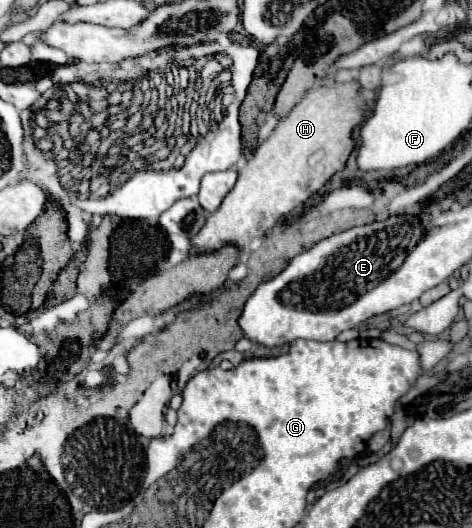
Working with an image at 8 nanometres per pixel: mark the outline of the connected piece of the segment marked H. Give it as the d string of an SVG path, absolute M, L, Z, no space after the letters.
M356 81L334 83L310 91L278 121L267 141L256 147L218 211L210 213L200 233L190 239L192 253L208 255L226 245L236 245L240 253L246 253L254 237L272 229L280 217L302 205L324 187L334 173L344 169L354 147L352 129L364 121L364 111L366 101L360 99Z

